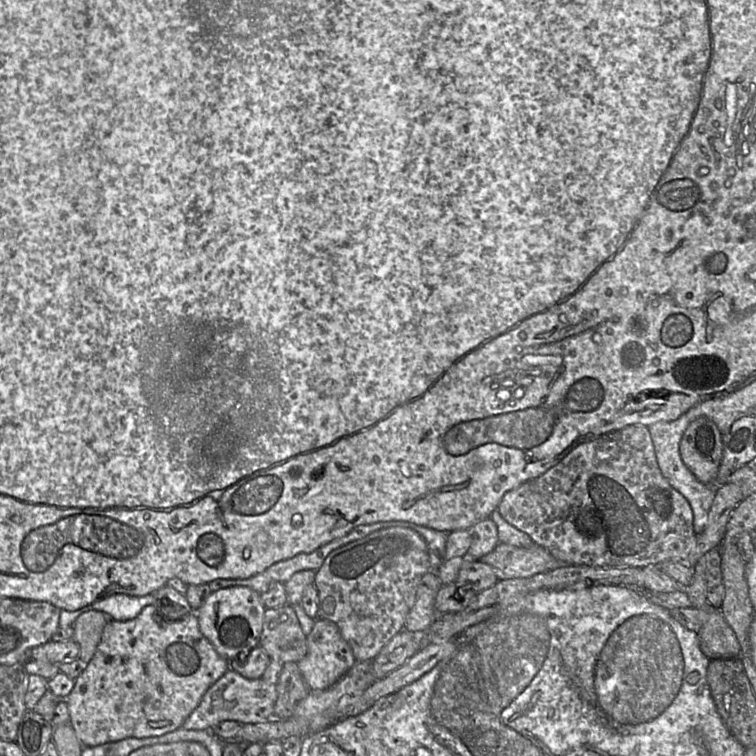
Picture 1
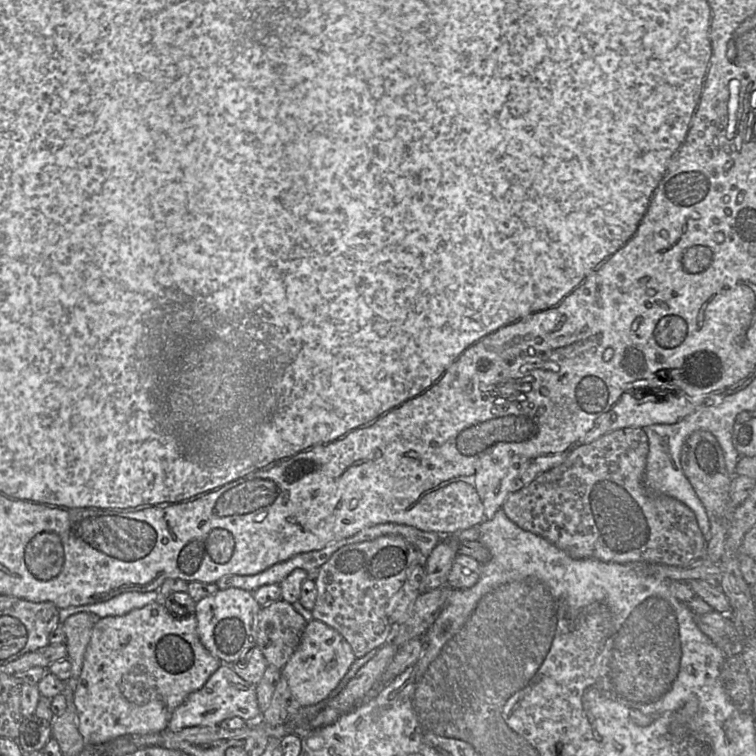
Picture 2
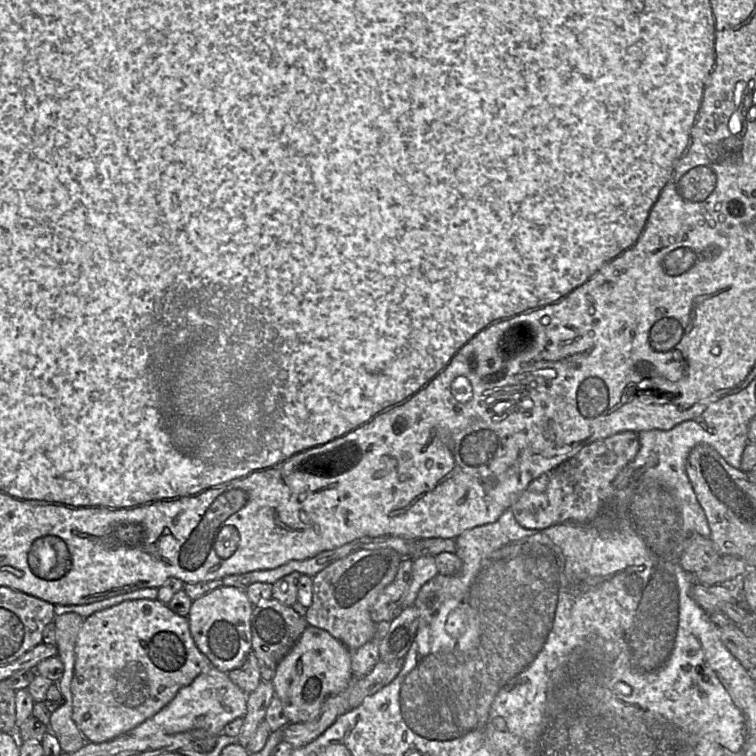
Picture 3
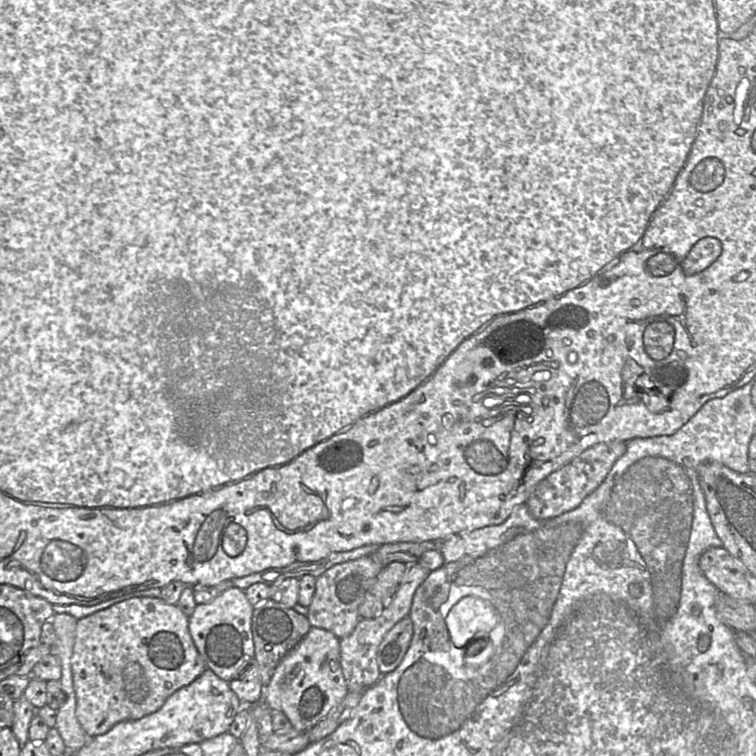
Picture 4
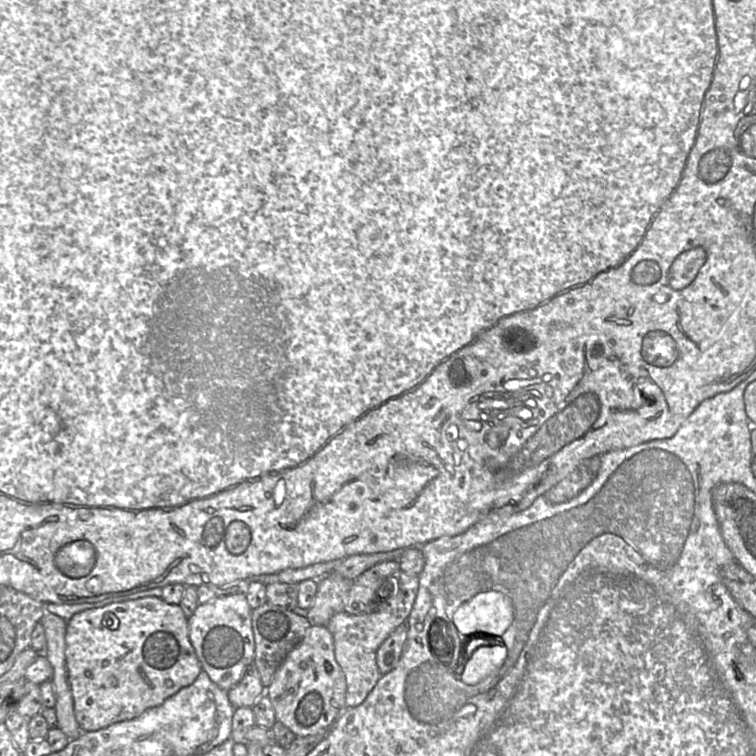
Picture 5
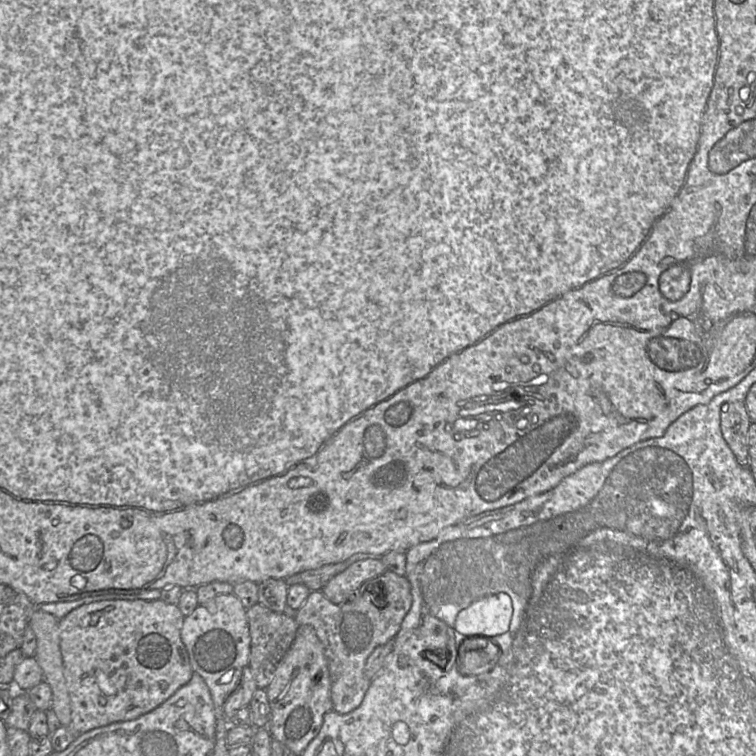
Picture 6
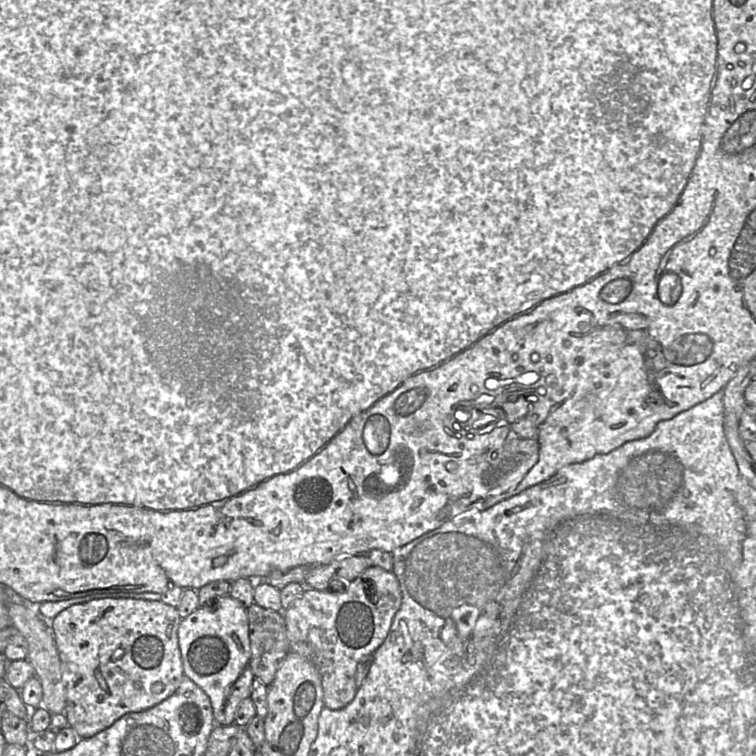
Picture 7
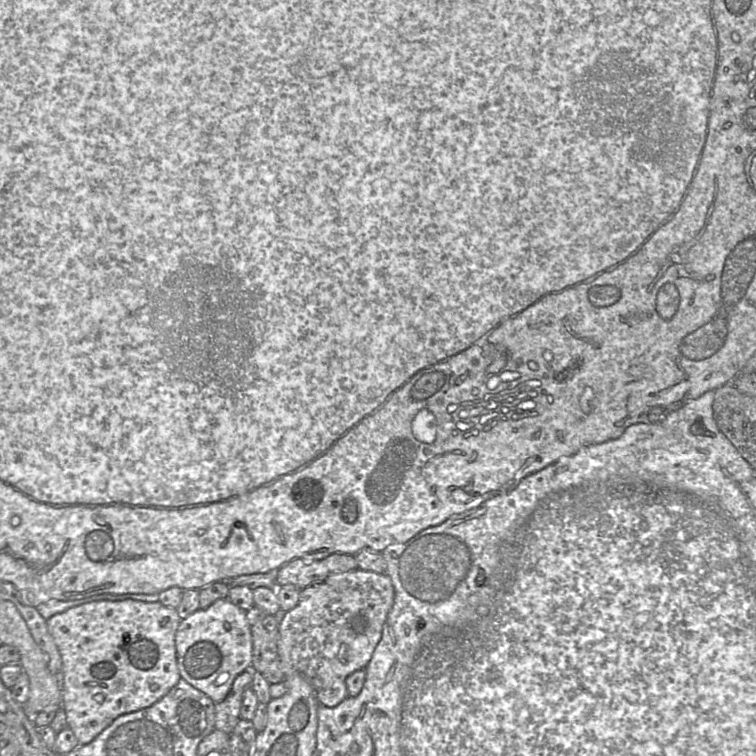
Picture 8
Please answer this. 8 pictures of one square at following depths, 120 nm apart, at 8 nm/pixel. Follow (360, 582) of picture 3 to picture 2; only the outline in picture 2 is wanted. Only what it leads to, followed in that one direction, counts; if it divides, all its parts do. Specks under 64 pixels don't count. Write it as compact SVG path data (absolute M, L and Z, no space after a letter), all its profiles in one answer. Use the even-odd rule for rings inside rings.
M386 535L343 546L310 575L317 590L313 618L342 635L356 658L377 651L390 641L393 631L386 615L389 599L402 587L411 569L423 560L420 552L401 536Z

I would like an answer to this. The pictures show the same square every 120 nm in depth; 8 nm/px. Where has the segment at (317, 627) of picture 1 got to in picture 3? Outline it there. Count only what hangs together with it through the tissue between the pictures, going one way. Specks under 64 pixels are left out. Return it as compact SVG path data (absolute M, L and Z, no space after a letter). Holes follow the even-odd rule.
M308 625L277 666L272 684L289 721L303 723L316 716L328 697L346 689L352 677L350 650L326 630Z

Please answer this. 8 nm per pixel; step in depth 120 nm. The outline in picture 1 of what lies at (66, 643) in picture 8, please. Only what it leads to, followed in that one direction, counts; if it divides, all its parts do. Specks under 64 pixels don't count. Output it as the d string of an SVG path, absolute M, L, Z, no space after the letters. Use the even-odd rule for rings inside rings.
M155 604L145 606L133 619L118 621L110 619L106 623L101 639L91 660L74 680L74 687L65 698L69 710L69 723L83 746L94 747L108 742L116 742L128 737L144 738L161 736L180 728L187 717L199 705L203 695L229 669L229 661L223 658L199 629L197 614L191 612L179 620L167 620L157 610Z

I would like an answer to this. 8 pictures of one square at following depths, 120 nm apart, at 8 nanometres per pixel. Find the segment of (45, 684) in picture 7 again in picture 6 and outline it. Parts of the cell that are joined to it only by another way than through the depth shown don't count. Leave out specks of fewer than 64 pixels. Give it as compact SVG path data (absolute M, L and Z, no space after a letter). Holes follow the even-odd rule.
M35 608L28 626L33 630L37 641L33 657L43 672L43 681L51 687L50 709L55 712L61 726L70 727L71 703L60 650L59 620L52 614Z

